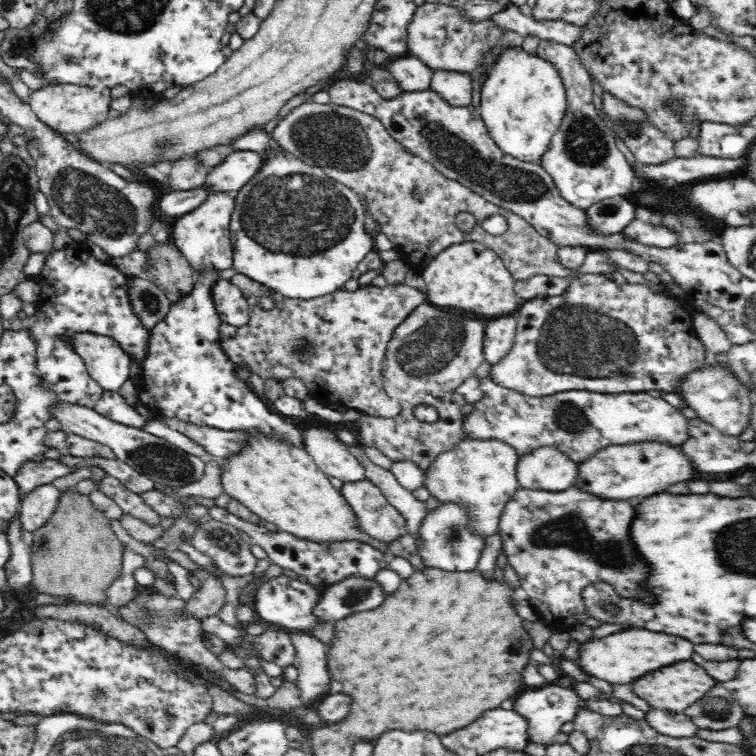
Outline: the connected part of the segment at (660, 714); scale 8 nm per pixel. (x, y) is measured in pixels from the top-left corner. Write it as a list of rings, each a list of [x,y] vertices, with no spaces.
[[[652,708],[646,714],[645,720],[660,734],[672,738],[698,737],[698,730],[701,729],[685,712],[677,713]]]

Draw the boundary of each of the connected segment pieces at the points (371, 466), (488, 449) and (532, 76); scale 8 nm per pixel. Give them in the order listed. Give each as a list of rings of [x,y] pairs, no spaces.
[[[339,439],[339,443],[348,449],[366,468],[366,477],[375,482],[387,500],[395,506],[399,512],[406,517],[407,533],[413,538],[418,538],[418,525],[424,516],[426,516],[426,504],[417,500],[413,496],[413,492],[408,491],[404,486],[398,483],[391,471],[383,470],[378,465],[374,464],[368,456],[365,455],[364,449],[361,445],[356,443],[346,443],[346,441]]]
[[[490,437],[485,439],[466,438],[461,440],[454,448],[441,452],[432,462],[426,472],[427,490],[432,497],[440,502],[463,501],[472,511],[471,528],[473,532],[480,533],[484,538],[494,534],[499,526],[499,518],[506,504],[512,500],[514,494],[521,489],[517,478],[517,464],[520,453],[508,444],[508,441]]]
[[[509,47],[498,56],[487,73],[481,85],[478,109],[489,136],[506,155],[525,163],[540,164],[554,132],[562,124],[567,105],[564,85],[556,69],[537,55],[530,56]]]

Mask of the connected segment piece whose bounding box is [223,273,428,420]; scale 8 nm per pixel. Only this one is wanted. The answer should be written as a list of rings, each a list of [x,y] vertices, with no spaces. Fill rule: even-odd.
[[[234,274],[230,281],[243,292],[250,309],[248,324],[238,328],[234,337],[223,337],[224,351],[239,368],[249,368],[264,380],[273,378],[280,383],[284,379],[298,377],[306,383],[311,398],[326,406],[356,409],[379,420],[400,412],[399,402],[383,390],[381,368],[388,341],[396,326],[417,304],[428,302],[422,291],[404,283],[382,288],[370,284],[360,286],[353,292],[342,288],[324,296],[304,300],[285,297],[244,274]],[[266,296],[274,300],[274,308],[270,310],[264,310],[260,306],[260,300]]]

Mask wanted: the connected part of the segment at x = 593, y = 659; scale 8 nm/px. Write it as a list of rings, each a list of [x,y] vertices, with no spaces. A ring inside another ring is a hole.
[[[625,628],[602,638],[588,639],[579,644],[573,662],[584,674],[606,680],[610,684],[630,684],[640,676],[674,664],[676,660],[688,660],[692,656],[692,642],[680,636],[668,636],[664,632],[650,632],[644,628]]]

